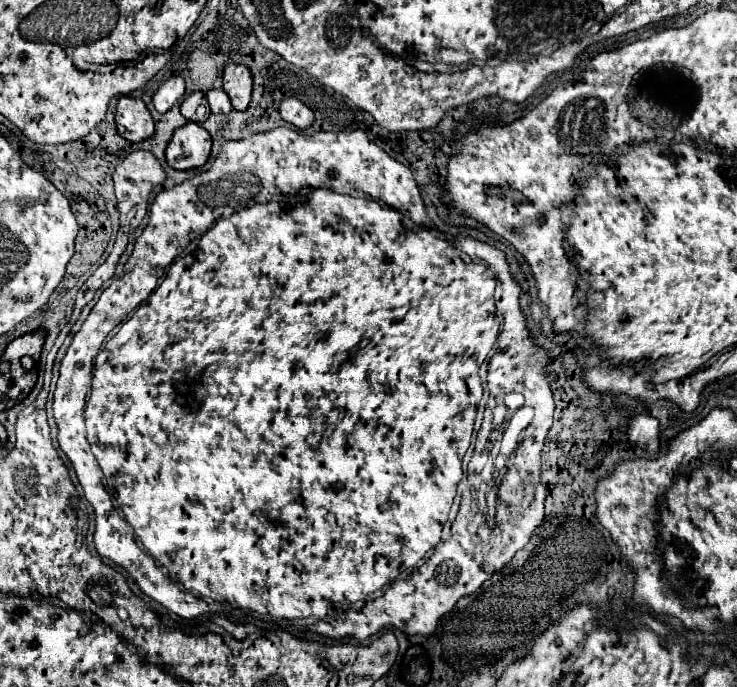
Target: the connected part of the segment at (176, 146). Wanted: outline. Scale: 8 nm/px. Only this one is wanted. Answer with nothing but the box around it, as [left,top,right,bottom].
[166,122,212,170]

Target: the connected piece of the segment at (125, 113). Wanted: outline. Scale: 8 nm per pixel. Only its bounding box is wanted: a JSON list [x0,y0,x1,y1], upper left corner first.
[116,96,154,142]

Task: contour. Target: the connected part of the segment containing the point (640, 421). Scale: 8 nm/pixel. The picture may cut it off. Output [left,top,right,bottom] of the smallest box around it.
[628,414,660,452]

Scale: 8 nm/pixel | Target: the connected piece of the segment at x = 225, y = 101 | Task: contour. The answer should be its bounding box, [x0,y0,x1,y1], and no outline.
[206,90,232,114]

